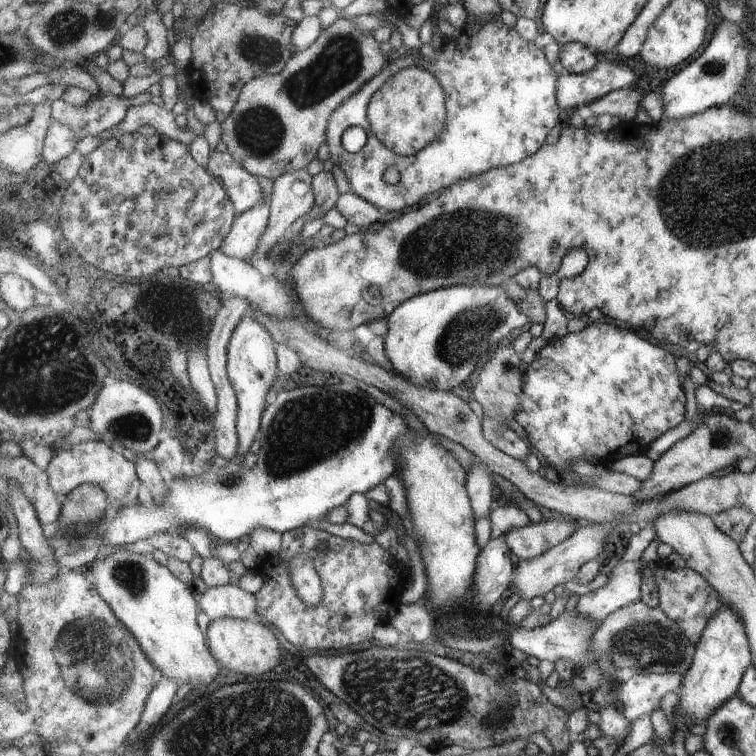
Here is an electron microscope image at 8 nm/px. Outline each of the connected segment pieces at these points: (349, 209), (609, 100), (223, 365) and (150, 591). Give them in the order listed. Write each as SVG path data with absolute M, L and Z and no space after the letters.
M350 190L339 197L336 210L351 224L356 224L363 230L372 224L382 225L386 210L379 208Z
M640 88L617 89L595 102L590 102L588 107L597 117L609 114L622 121L635 121L637 111L643 110L641 99L647 94L649 91Z
M209 362L209 364L218 392L217 422L213 428L216 452L226 459L235 459L235 456L241 454L236 429L239 398L229 378L228 362Z
M116 546L115 552L101 560L97 560L88 572L94 582L95 588L103 596L111 608L118 615L119 620L133 632L143 652L151 658L151 662L161 670L161 674L175 680L177 684L186 682L211 682L215 676L219 678L225 674L219 660L213 656L208 640L205 640L205 632L199 628L200 606L193 596L193 589L182 579L177 578L168 565L163 566L157 560L151 559L148 553L136 553L127 546Z

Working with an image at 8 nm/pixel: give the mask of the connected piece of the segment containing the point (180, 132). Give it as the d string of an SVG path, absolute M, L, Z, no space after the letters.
M143 104L143 106L131 106L125 120L119 126L111 128L109 133L112 137L131 134L139 130L139 126L153 126L157 133L191 146L191 142L199 136L193 133L190 128L179 126L176 122L176 115L171 110L157 104Z

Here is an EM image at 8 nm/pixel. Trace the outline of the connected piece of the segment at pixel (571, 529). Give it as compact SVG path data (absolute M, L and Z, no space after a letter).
M549 520L545 524L528 524L526 527L512 528L503 536L509 548L520 560L535 560L553 546L567 540L583 523L576 520Z

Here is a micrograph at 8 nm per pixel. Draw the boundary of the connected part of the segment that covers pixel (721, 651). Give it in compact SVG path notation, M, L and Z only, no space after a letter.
M723 604L707 624L707 630L701 634L699 646L696 646L696 654L693 658L693 664L689 672L683 676L683 684L679 690L680 703L673 709L673 720L670 724L672 728L671 735L663 740L653 735L649 744L663 744L665 750L672 753L673 737L678 730L685 728L688 735L691 724L700 724L707 722L709 716L719 710L727 700L737 696L739 687L742 685L743 677L749 666L753 663L751 654L751 644L747 638L747 630L743 624L743 618L733 610L731 606Z

